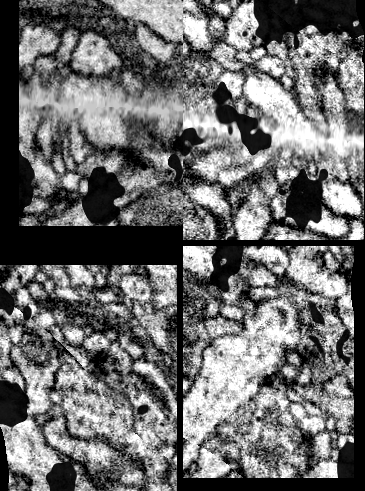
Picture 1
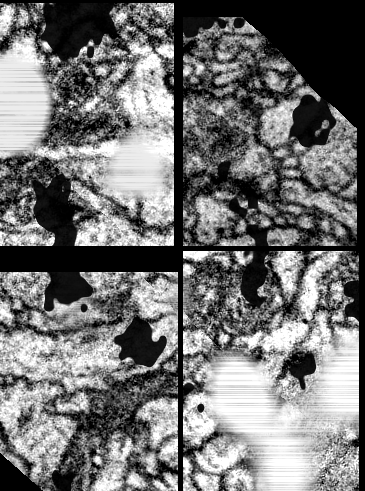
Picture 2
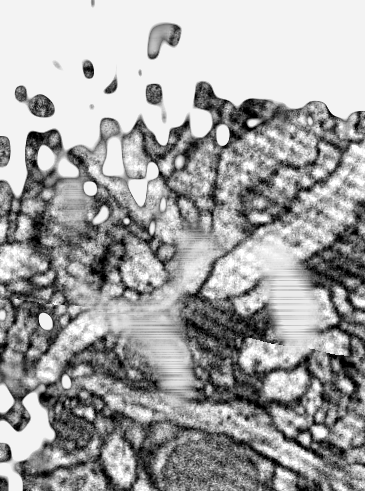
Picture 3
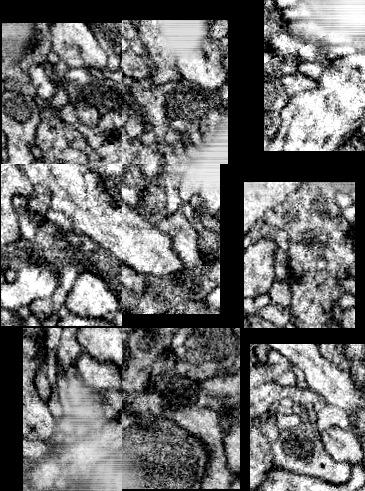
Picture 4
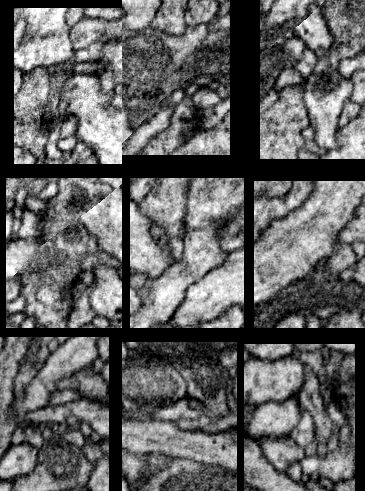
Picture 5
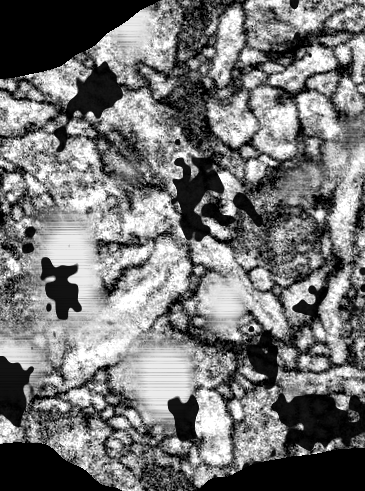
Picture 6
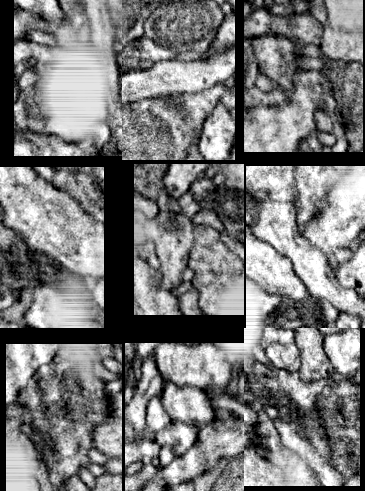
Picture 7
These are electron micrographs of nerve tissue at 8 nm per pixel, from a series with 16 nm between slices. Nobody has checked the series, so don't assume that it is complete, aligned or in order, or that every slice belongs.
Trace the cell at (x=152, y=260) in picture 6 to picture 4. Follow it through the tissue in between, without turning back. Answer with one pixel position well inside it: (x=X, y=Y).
(x=318, y=122)

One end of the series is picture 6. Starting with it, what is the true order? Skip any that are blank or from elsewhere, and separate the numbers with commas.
6, 2, 7, 5, 3, 1, 4

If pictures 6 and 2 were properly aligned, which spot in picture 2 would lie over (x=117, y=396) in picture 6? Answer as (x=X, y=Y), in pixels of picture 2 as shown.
(x=197, y=86)

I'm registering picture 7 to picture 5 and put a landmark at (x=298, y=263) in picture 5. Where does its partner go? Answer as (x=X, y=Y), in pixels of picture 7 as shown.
(x=41, y=234)

